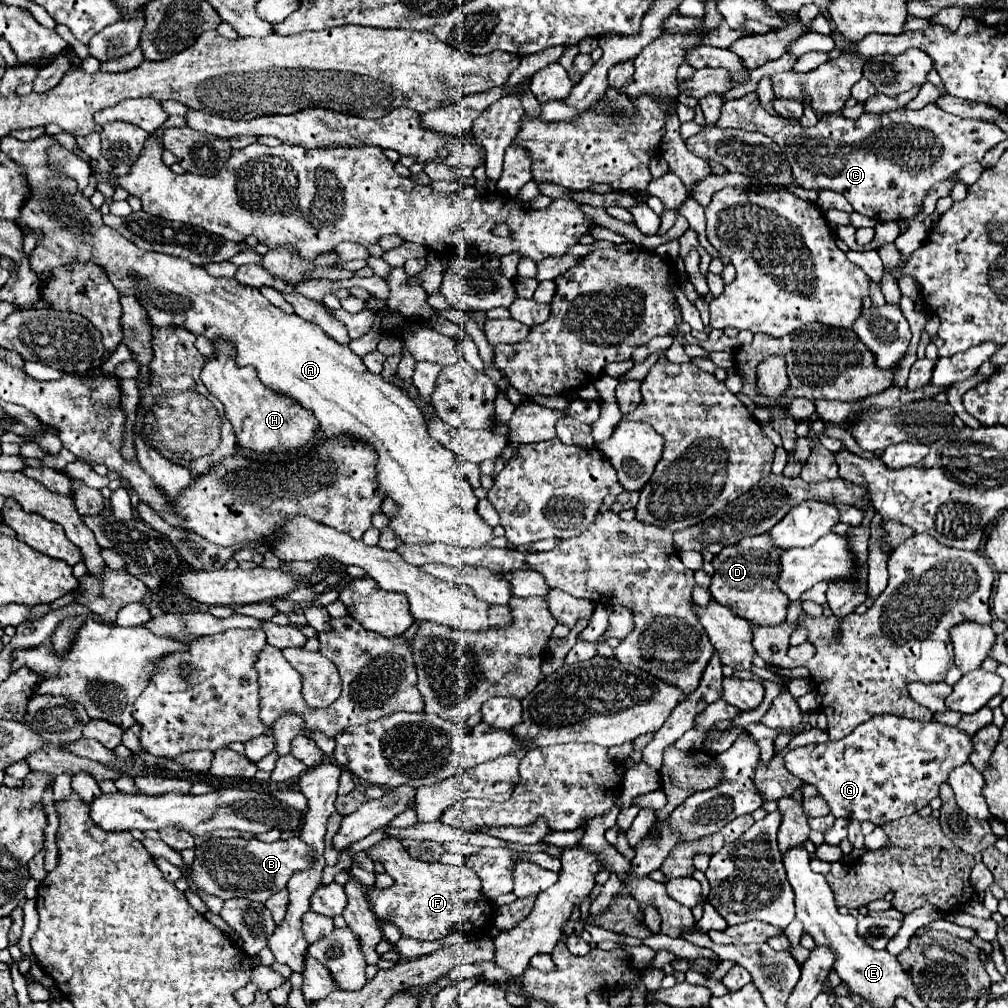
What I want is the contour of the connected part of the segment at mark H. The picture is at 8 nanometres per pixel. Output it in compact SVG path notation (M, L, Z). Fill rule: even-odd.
M220 337L212 345L214 345L214 357L206 359L200 379L206 385L206 389L224 403L226 419L232 423L238 443L256 453L272 453L272 451L288 453L306 447L312 441L314 431L318 429L312 411L308 411L288 395L264 387L254 367L238 367L236 347L230 341L226 343Z

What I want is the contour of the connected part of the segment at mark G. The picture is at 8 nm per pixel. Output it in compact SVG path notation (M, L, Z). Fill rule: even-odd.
M880 715L862 723L840 741L788 751L784 755L784 767L804 783L816 785L834 817L882 825L912 815L938 797L940 783L948 779L954 767L968 761L970 751L970 737L956 727Z

